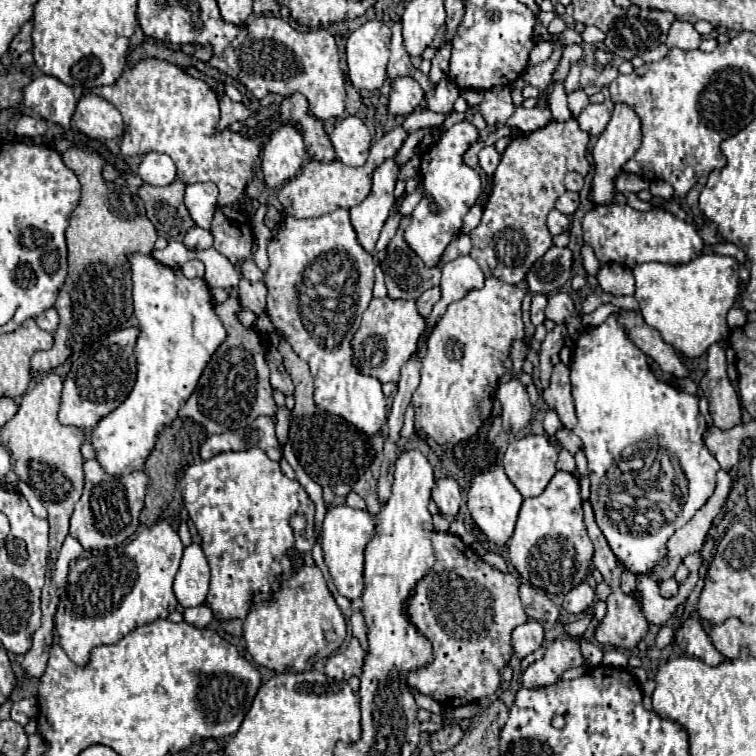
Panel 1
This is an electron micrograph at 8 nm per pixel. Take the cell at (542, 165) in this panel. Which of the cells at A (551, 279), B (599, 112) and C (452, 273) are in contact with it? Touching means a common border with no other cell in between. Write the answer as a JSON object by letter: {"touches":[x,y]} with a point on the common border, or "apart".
{"A":{"touches":[534,262]},"B":{"touches":[582,129]},"C":{"touches":[478,265]}}

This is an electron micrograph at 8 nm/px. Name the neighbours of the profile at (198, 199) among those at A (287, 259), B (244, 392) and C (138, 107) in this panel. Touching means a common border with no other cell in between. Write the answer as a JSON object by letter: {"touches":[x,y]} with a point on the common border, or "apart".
{"A":"apart","B":"apart","C":{"touches":[212,182]}}

